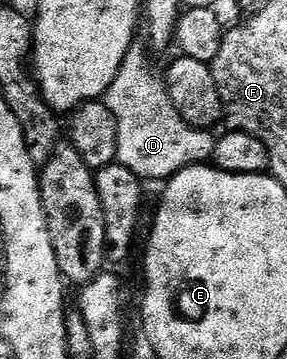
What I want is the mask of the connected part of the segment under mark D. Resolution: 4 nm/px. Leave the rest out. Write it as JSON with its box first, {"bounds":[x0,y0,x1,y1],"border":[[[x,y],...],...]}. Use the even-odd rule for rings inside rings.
{"bounds":[102,49,217,181],"border":[[[139,49],[129,51],[114,85],[102,102],[117,121],[117,155],[115,162],[130,169],[141,181],[167,181],[182,169],[204,165],[213,158],[217,136],[208,129],[191,127],[168,100],[165,80],[152,72],[148,59]]]}

